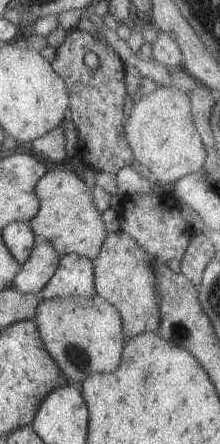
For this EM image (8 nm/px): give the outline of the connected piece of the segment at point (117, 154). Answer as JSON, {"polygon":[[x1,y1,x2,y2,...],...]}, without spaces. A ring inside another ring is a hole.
{"polygon":[[70,28,64,42,55,48,55,59,51,62,52,70,64,79,68,89,69,108,67,117,77,132,75,156,92,171,100,170,115,174,124,165,130,165,133,154,122,128,124,114,125,65,108,45,95,38,94,35],[86,52,94,52,100,61,97,70,90,70,84,65,82,58]]}

